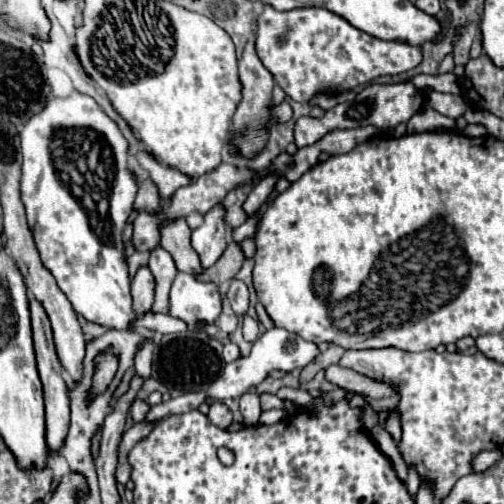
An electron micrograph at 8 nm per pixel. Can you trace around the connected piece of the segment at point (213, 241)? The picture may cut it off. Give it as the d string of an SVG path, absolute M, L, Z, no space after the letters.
M215 205L207 215L201 227L197 227L191 235L191 245L199 253L203 261L203 269L211 267L225 251L225 223L223 223L225 209Z

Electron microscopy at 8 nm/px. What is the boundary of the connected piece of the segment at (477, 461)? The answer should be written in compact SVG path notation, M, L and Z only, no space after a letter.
M499 449L483 451L483 453L477 453L477 455L473 457L471 465L473 465L475 471L485 471L485 469L489 469L489 467L499 459L499 457L501 457L501 451L499 451Z

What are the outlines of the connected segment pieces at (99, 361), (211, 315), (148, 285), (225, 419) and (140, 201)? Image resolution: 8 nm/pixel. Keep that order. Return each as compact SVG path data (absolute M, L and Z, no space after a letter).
M105 351L105 353L99 353L93 359L93 363L95 363L95 375L93 375L93 381L91 381L89 399L95 399L97 395L107 391L107 387L111 385L113 377L115 377L117 367L119 367L119 359L117 359L115 353Z
M177 273L175 281L173 281L173 287L171 287L169 313L173 317L183 319L189 327L199 327L201 321L213 323L219 317L219 313L221 313L221 297L219 297L217 285L215 283L201 283L197 279L193 279L193 277L185 279L185 273Z
M147 267L137 269L137 273L131 281L131 295L133 295L133 307L137 313L145 313L153 307L155 279Z
M221 401L211 403L211 409L209 409L207 417L211 419L211 423L215 423L215 425L221 427L221 429L227 429L227 427L231 425L231 411L229 411L227 405L221 403Z
M137 179L137 197L135 197L135 211L147 211L147 213L159 213L163 209L163 201L159 197L159 191L155 189L155 183L151 179Z

